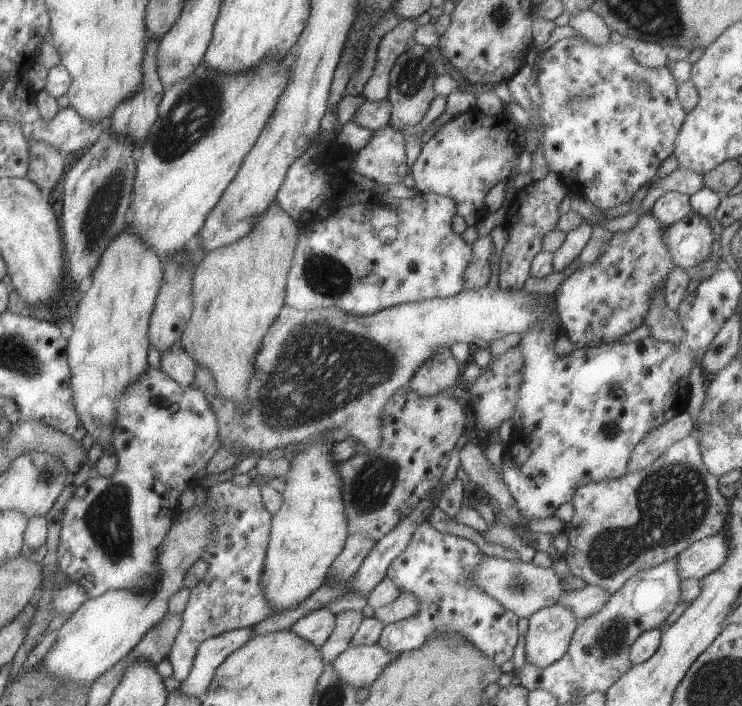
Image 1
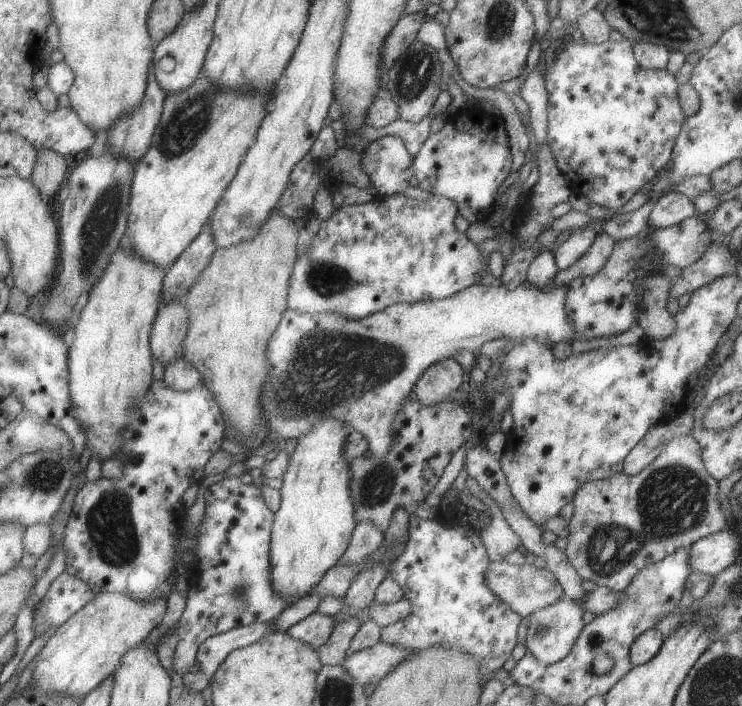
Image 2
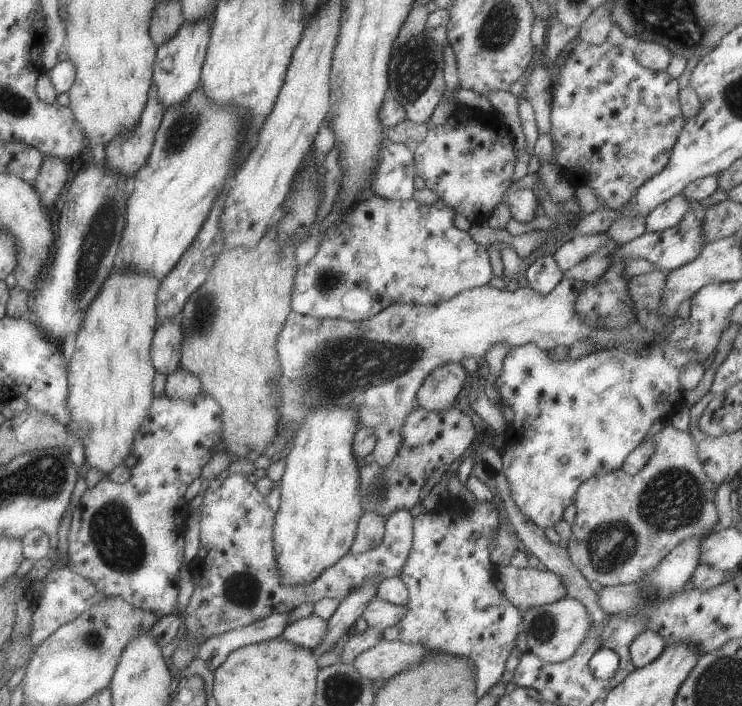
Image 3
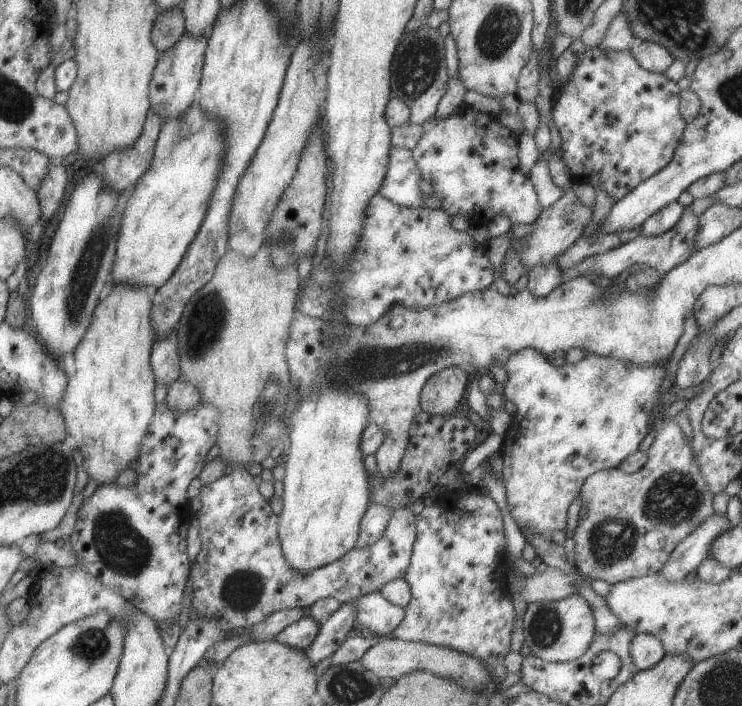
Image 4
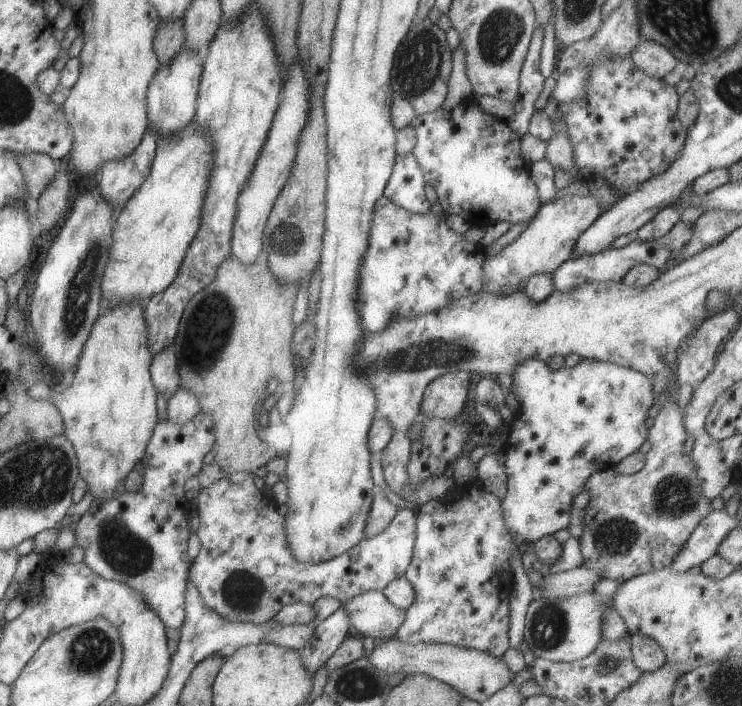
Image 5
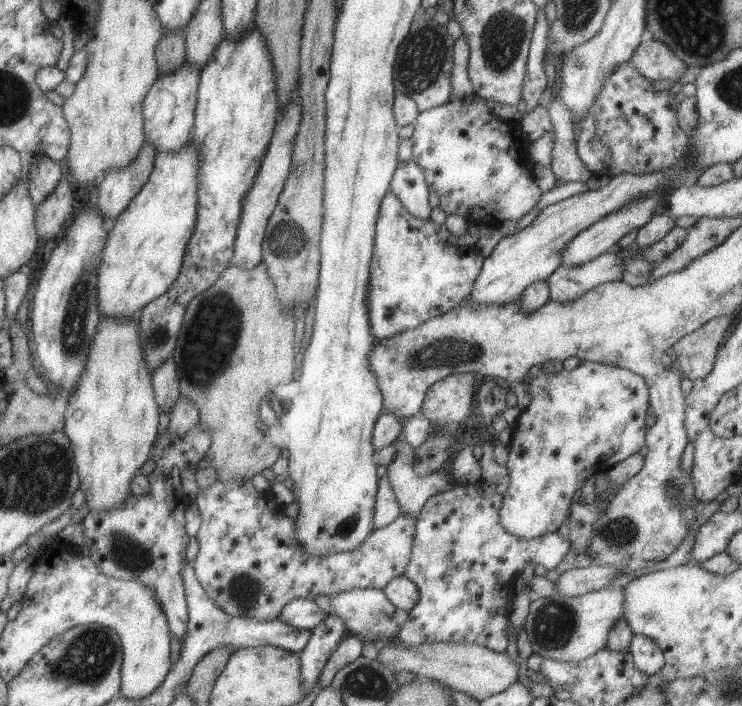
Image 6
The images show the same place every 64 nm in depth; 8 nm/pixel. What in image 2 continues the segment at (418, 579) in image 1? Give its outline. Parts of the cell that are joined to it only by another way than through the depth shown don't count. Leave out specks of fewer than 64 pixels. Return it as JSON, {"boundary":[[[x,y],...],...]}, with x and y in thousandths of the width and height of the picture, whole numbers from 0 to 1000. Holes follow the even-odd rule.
{"boundary":[[[646,727],[640,745],[594,742],[582,731],[580,735],[553,731],[543,782],[530,793],[520,816],[538,827],[553,853],[554,867],[539,880],[513,890],[516,912],[550,922],[578,915],[619,918],[646,935],[651,960],[664,958],[670,946],[677,946],[678,938],[690,929],[704,874],[682,853],[675,853],[651,822],[659,795],[646,754],[659,739],[655,727]]]}

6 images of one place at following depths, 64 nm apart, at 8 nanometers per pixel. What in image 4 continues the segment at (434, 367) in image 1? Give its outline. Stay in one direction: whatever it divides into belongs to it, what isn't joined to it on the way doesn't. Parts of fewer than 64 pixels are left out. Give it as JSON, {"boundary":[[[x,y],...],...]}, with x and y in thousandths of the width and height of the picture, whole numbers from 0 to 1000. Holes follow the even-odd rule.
{"boundary":[[[619,518],[602,520],[578,533],[566,555],[566,581],[589,589],[612,585],[624,561],[629,533],[631,524]]]}

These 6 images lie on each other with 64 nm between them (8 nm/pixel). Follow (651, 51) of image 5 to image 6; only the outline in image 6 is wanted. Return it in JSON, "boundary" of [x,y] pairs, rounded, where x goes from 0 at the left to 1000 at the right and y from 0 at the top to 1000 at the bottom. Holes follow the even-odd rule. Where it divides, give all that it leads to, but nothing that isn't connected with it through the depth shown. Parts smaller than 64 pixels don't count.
{"boundary":[[[880,54],[864,58],[848,85],[850,93],[876,115],[906,113],[908,122],[918,122],[914,112],[925,93],[891,59]]]}

